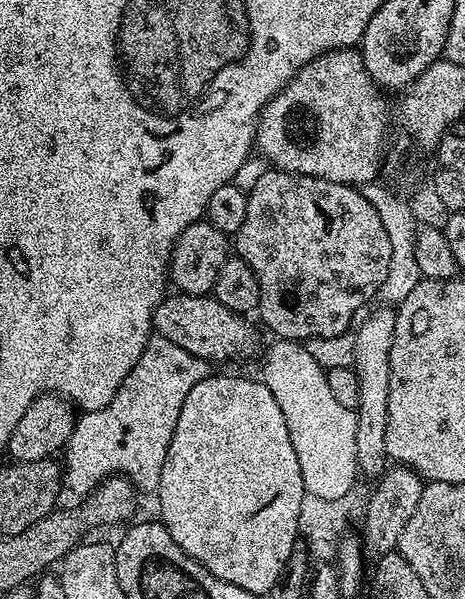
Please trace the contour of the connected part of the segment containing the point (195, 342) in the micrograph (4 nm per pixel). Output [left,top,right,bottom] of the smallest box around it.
[153,291,258,363]

